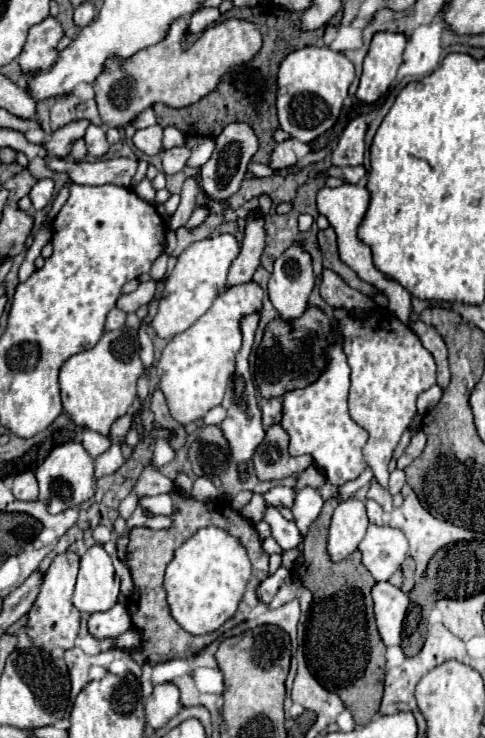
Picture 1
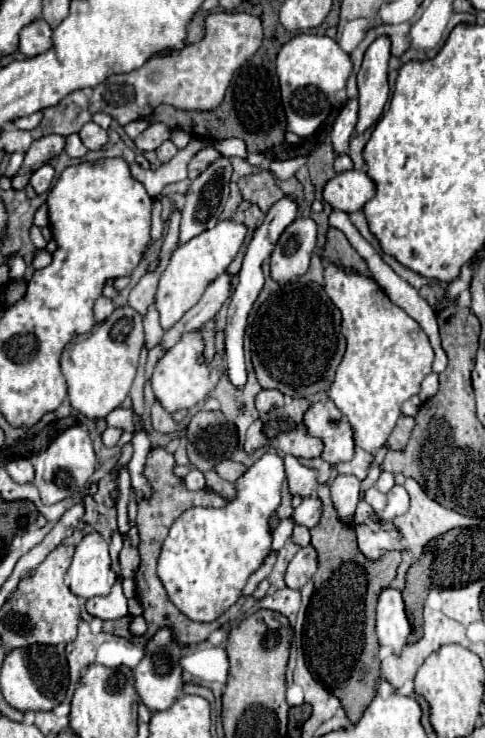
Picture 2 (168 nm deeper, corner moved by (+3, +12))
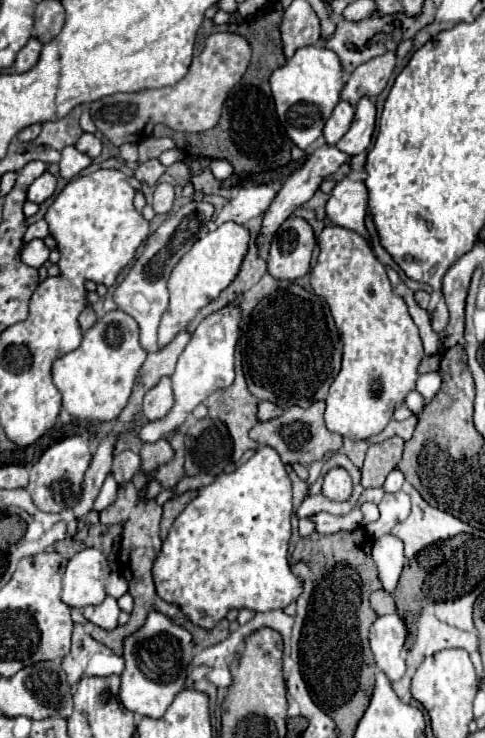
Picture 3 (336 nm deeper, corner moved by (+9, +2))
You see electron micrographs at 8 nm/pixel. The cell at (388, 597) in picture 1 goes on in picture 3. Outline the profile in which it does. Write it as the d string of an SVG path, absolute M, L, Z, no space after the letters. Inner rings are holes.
M397 614L379 616L371 626L371 652L391 682L399 680L405 672L405 660L401 658L405 636L407 628Z

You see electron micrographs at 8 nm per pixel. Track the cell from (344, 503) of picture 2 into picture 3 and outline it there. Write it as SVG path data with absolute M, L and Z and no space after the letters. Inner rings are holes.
M333 468L323 482L323 496L333 502L343 502L351 496L351 476L343 468Z

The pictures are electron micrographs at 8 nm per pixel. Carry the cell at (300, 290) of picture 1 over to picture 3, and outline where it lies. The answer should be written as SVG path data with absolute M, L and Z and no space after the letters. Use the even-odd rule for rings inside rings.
M291 216L275 234L269 250L267 268L277 280L297 280L309 272L309 262L315 248L311 226L297 216Z

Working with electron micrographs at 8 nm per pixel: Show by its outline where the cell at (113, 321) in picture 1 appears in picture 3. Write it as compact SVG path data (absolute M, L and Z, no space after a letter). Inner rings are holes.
M87 306L87 308L81 312L81 316L79 316L79 324L81 324L81 330L83 330L83 332L97 324L97 314L95 314L95 310L93 310L91 306Z

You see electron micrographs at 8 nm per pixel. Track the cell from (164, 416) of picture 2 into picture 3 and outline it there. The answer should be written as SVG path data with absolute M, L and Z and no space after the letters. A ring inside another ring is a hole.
M159 438L157 442L145 442L141 448L141 468L143 474L149 474L151 470L159 468L161 464L169 462L173 456L173 448L165 438Z

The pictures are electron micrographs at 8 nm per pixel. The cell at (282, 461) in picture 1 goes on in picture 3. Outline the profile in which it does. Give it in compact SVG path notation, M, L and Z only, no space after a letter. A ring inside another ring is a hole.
M315 402L309 408L291 406L279 418L255 424L249 432L249 438L253 438L255 442L263 446L271 446L273 450L277 450L283 464L299 462L303 466L309 466L311 462L321 460L327 452L339 450L343 444L343 438L339 434L333 434L327 430L325 420L323 420L323 410L325 410L325 402Z

